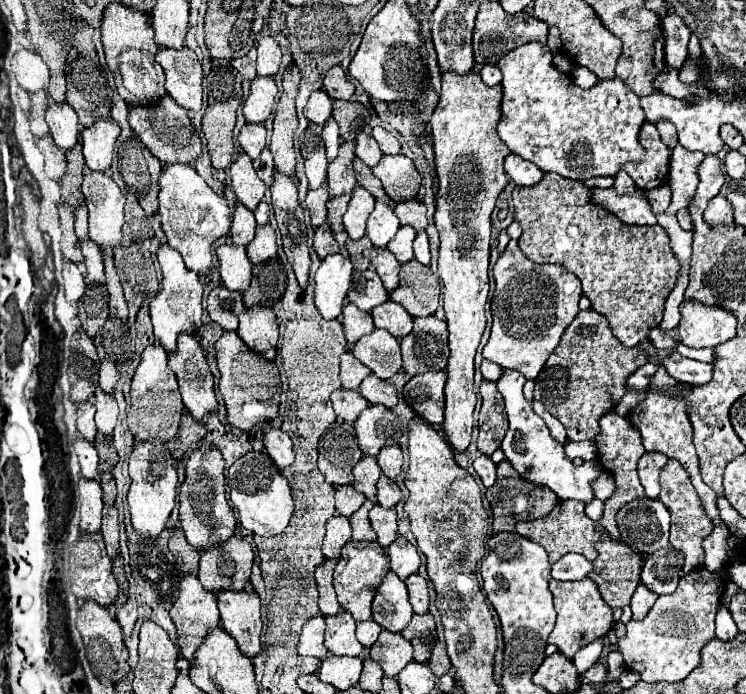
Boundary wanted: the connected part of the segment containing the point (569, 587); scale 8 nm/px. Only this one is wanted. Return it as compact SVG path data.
M584 578L584 580L578 580L578 582L552 580L550 582L550 592L554 596L554 608L558 612L558 618L556 618L556 626L554 626L548 642L556 644L558 652L564 654L568 660L572 660L574 654L580 648L588 646L596 638L606 636L612 630L612 624L614 624L612 610L602 600L602 596L598 592L598 586L590 578Z

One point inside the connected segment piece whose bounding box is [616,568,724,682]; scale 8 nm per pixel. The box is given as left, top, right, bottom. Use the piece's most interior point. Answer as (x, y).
(664, 647)

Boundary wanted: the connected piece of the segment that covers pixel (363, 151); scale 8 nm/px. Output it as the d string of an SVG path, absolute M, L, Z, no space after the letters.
M360 132L356 138L356 156L370 168L374 168L378 164L378 160L382 158L382 152L376 144L376 140L372 136L368 136L366 132Z

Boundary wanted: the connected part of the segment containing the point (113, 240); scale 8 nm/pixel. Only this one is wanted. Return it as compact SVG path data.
M84 172L82 194L88 206L88 236L102 248L120 244L126 196L106 172Z

